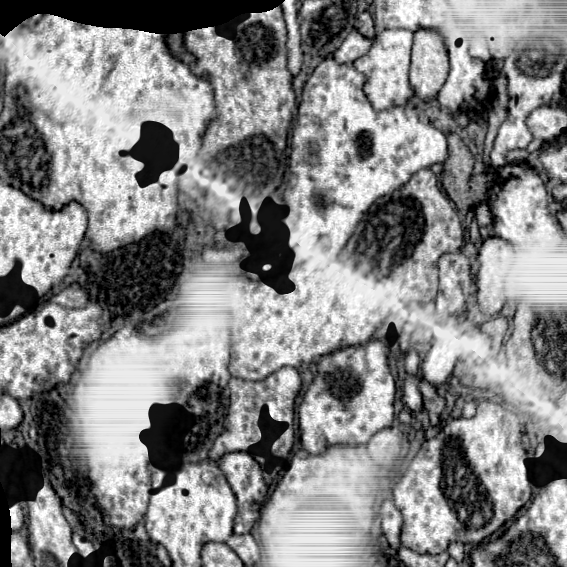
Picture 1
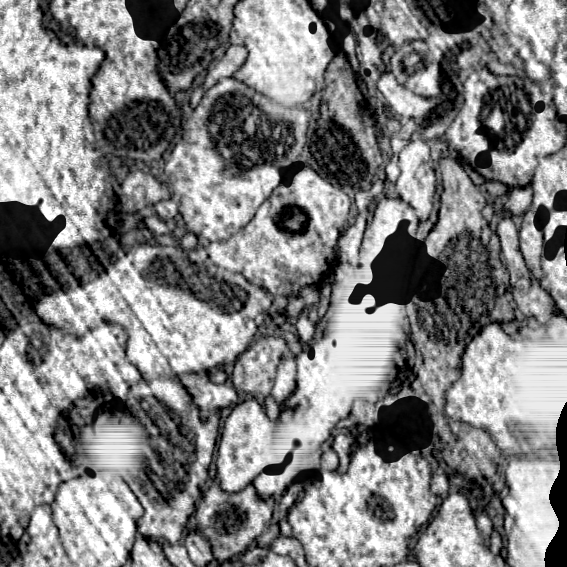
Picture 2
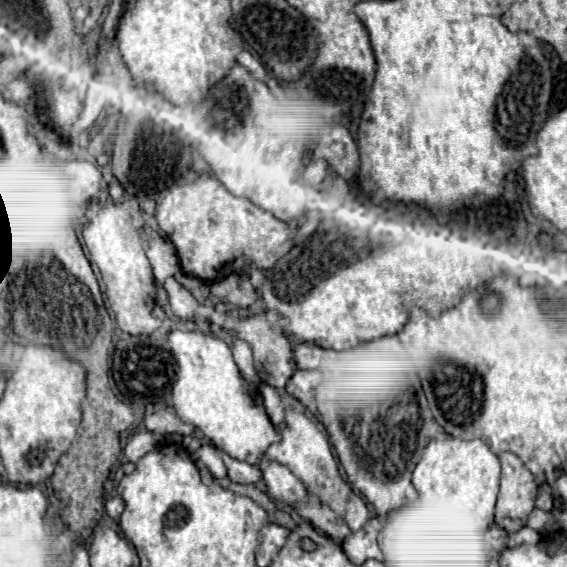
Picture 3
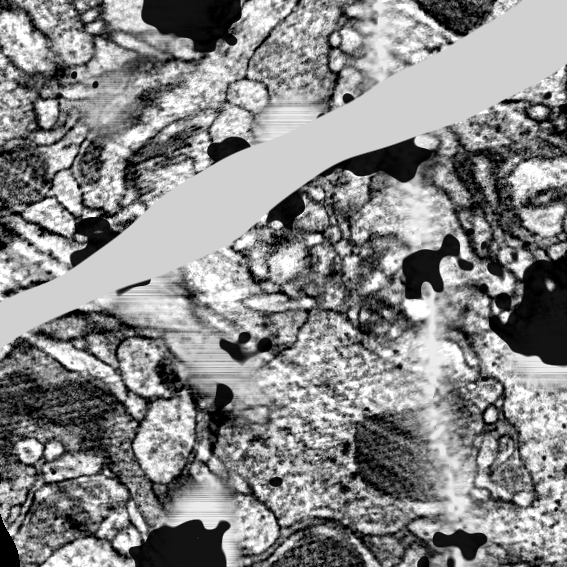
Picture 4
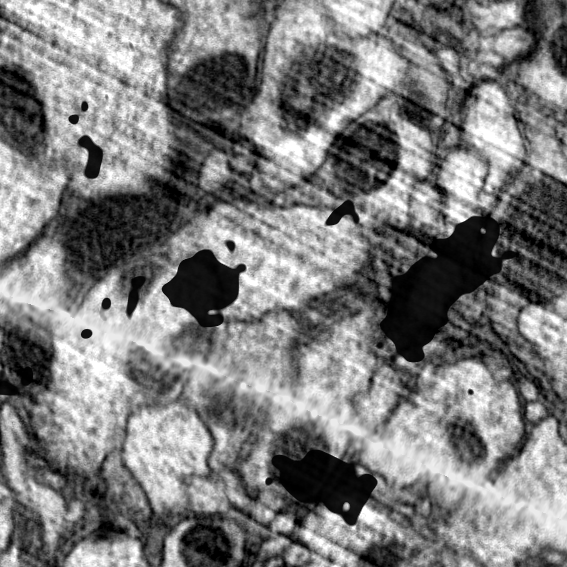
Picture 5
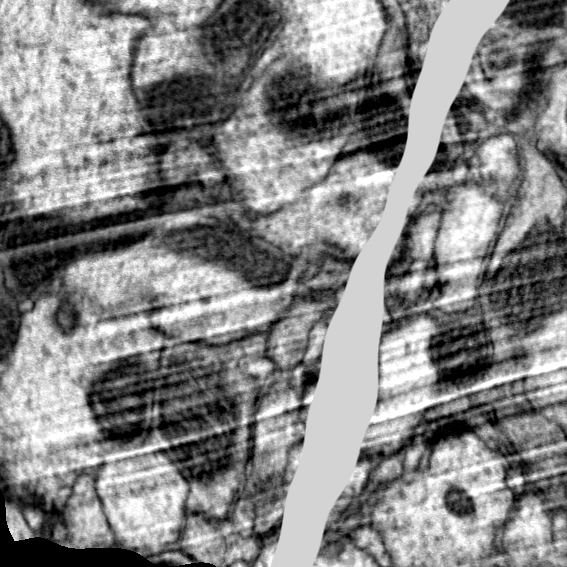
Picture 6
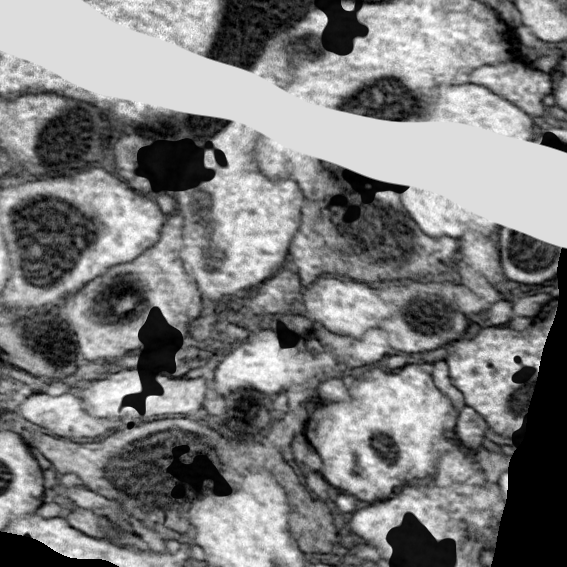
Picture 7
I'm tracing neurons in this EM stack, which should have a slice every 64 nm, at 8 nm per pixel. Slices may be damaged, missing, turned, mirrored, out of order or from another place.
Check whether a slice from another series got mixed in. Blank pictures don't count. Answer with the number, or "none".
4

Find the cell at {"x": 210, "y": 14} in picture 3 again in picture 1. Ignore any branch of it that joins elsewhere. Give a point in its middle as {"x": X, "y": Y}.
{"x": 385, "y": 65}

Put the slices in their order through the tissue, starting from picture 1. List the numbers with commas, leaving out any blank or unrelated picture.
1, 5, 7, 2, 6, 3

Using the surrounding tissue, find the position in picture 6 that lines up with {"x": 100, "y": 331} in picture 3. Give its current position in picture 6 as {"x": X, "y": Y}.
{"x": 494, "y": 303}

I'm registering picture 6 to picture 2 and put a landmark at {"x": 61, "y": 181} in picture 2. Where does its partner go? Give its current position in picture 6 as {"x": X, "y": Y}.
{"x": 99, "y": 146}

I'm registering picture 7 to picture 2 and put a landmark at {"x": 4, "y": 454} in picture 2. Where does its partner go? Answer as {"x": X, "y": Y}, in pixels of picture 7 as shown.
{"x": 430, "y": 34}

